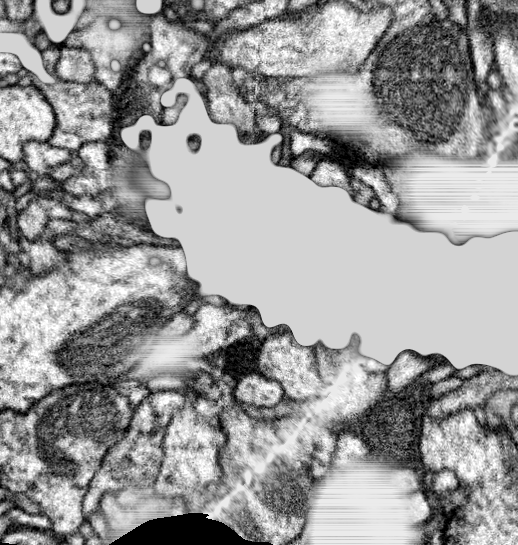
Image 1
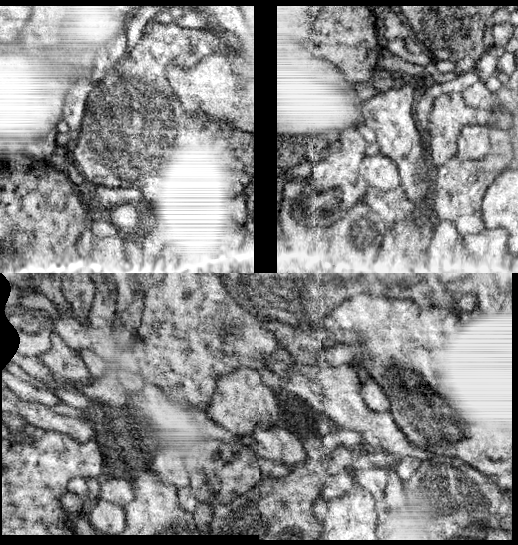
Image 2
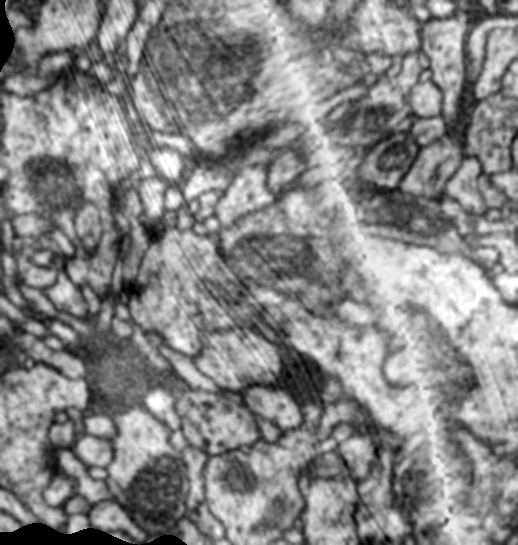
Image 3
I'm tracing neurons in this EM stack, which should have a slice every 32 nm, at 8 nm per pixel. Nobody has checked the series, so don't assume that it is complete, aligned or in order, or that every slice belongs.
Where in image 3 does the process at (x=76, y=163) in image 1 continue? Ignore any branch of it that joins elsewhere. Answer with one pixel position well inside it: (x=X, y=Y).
(x=493, y=199)

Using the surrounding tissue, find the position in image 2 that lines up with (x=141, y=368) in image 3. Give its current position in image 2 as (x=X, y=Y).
(x=152, y=423)

